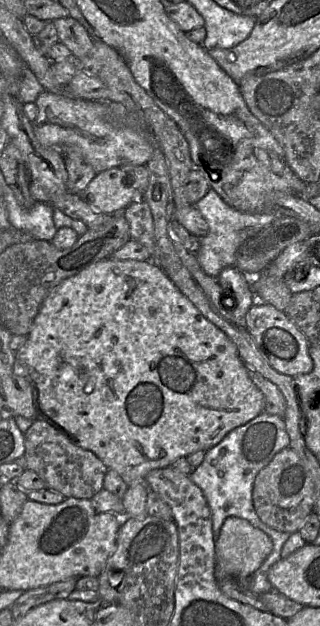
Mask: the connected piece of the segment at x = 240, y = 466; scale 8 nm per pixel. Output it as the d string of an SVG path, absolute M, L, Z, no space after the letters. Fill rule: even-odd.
M263 411L248 423L230 431L221 442L207 450L202 463L189 475L193 483L202 490L210 508L214 544L223 522L231 516L247 520L271 538L273 543L271 553L247 583L247 588L256 595L273 591L268 580L268 572L282 558L283 545L291 534L277 531L260 520L252 500L253 483L257 474L273 457L287 447L290 447L290 437L283 418Z

